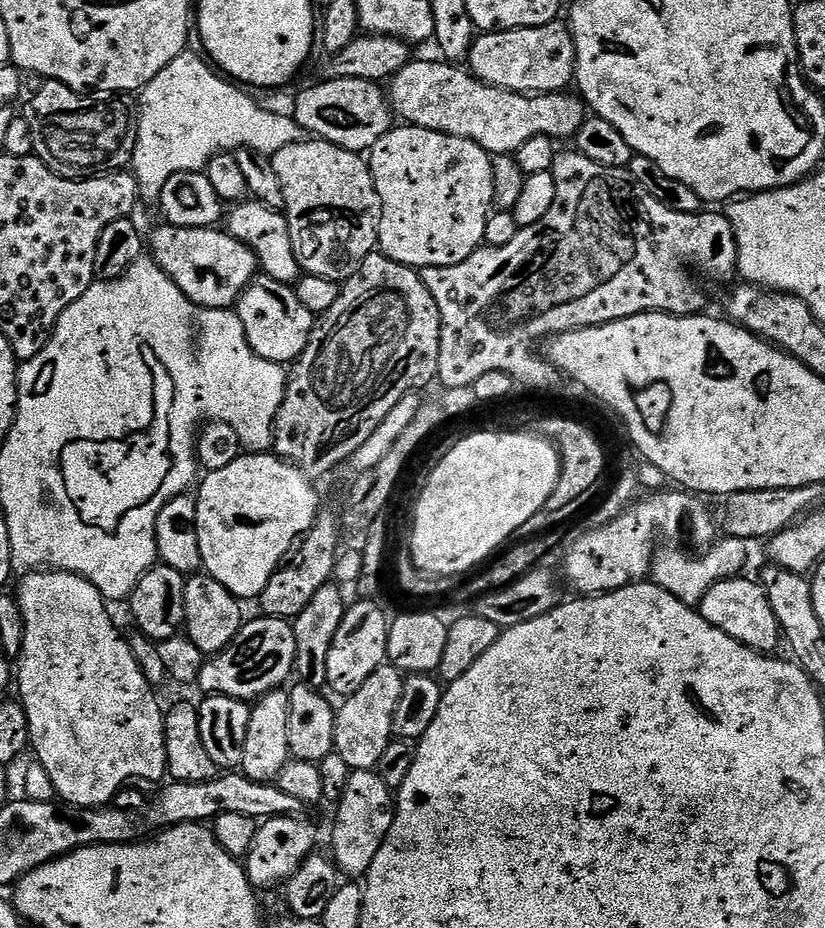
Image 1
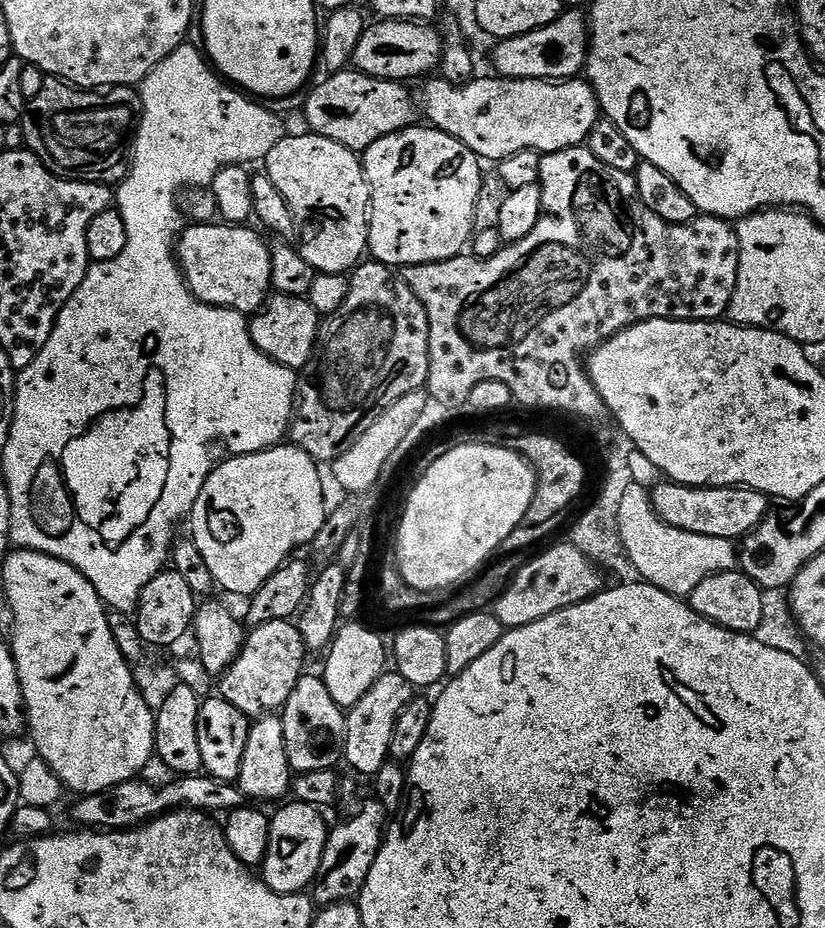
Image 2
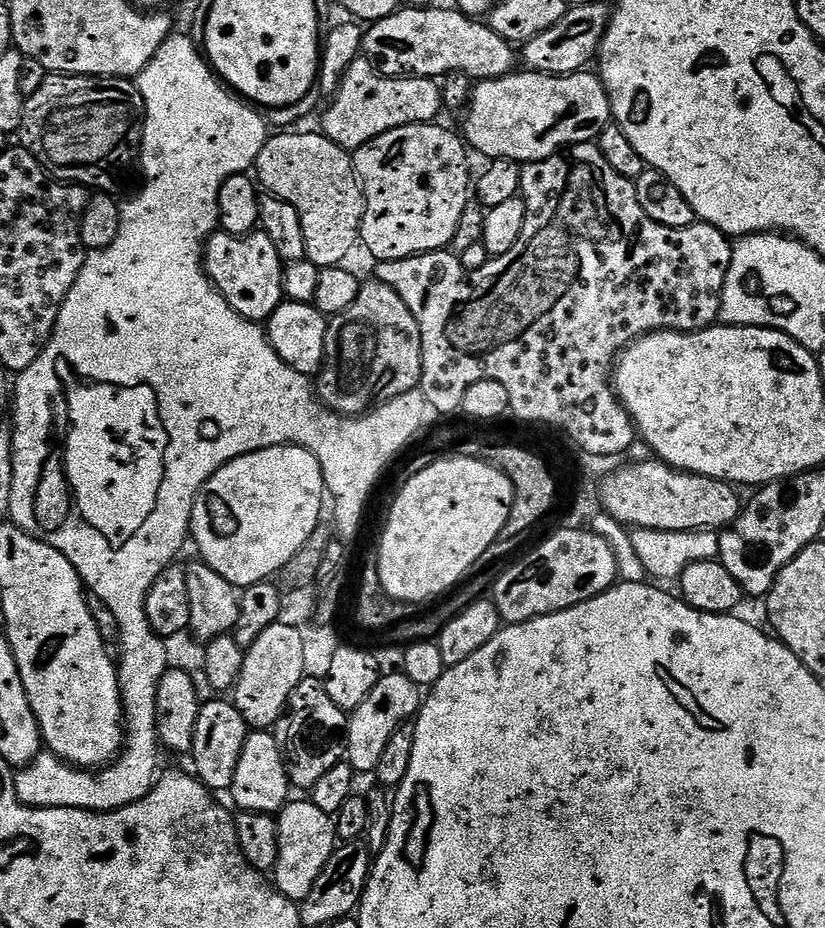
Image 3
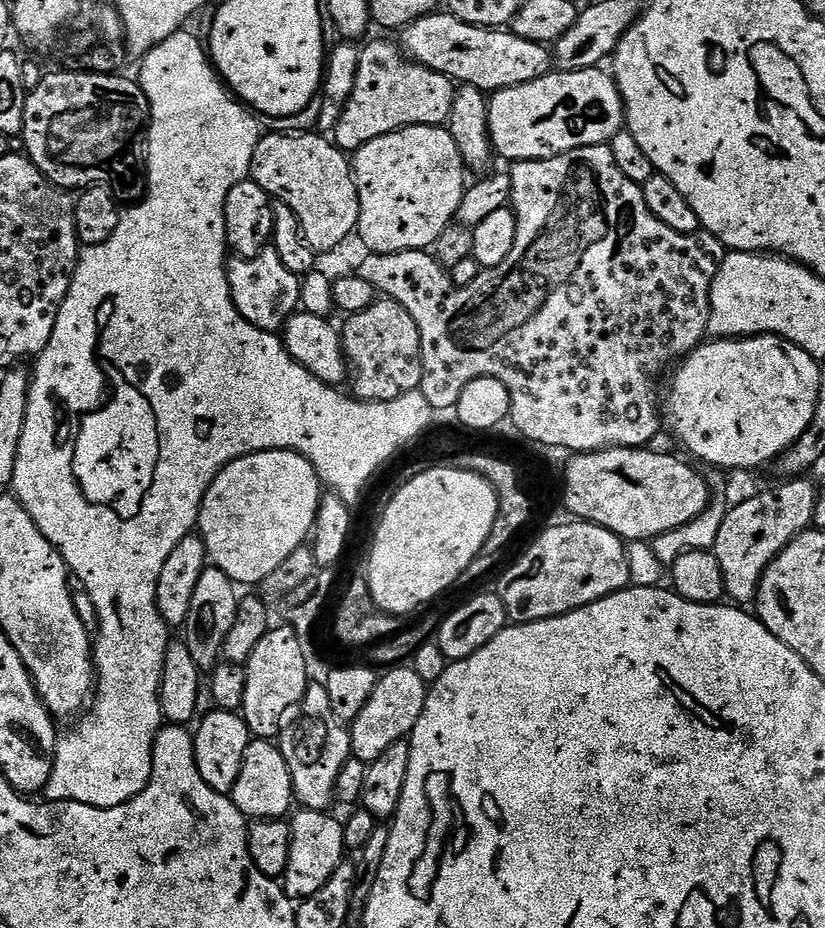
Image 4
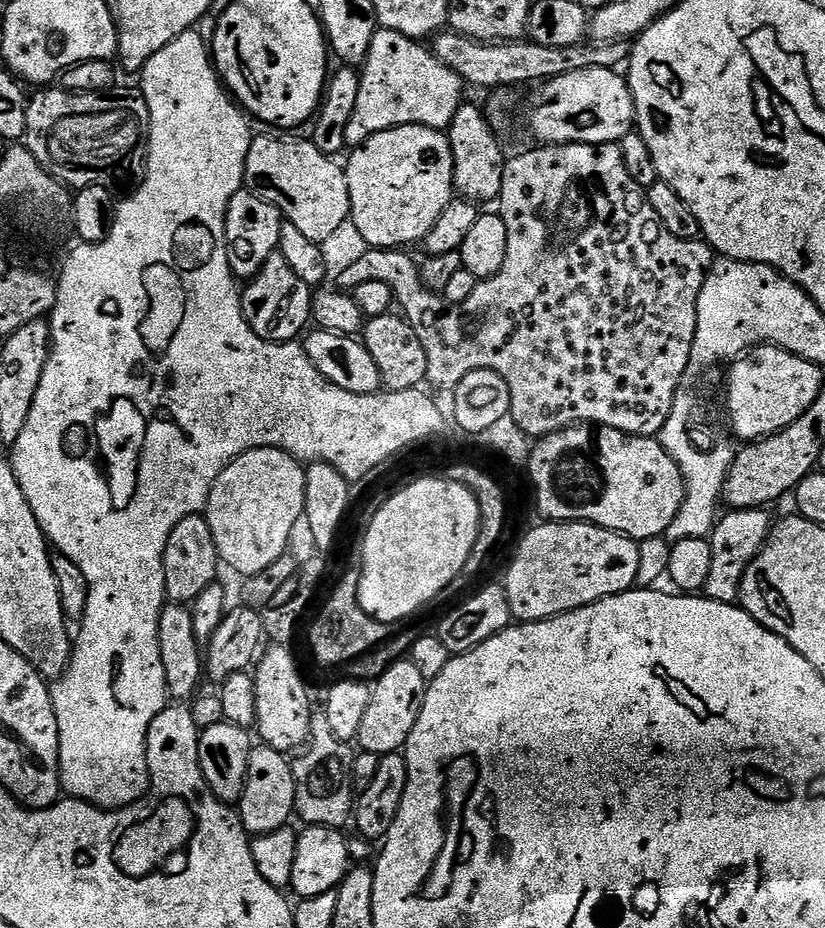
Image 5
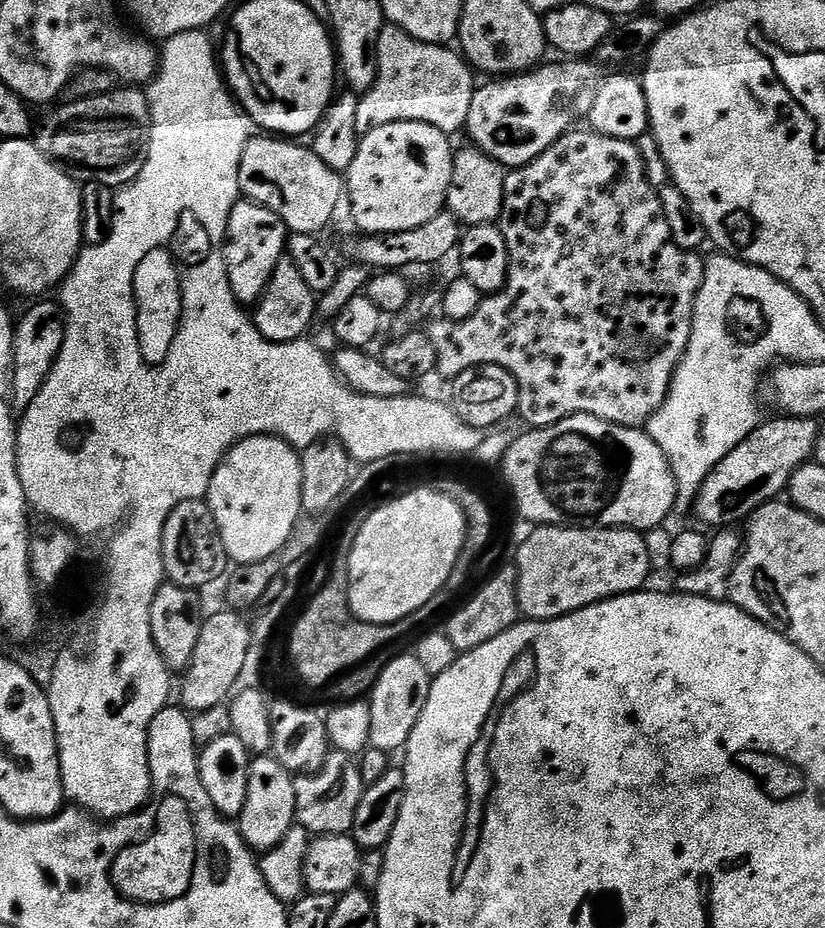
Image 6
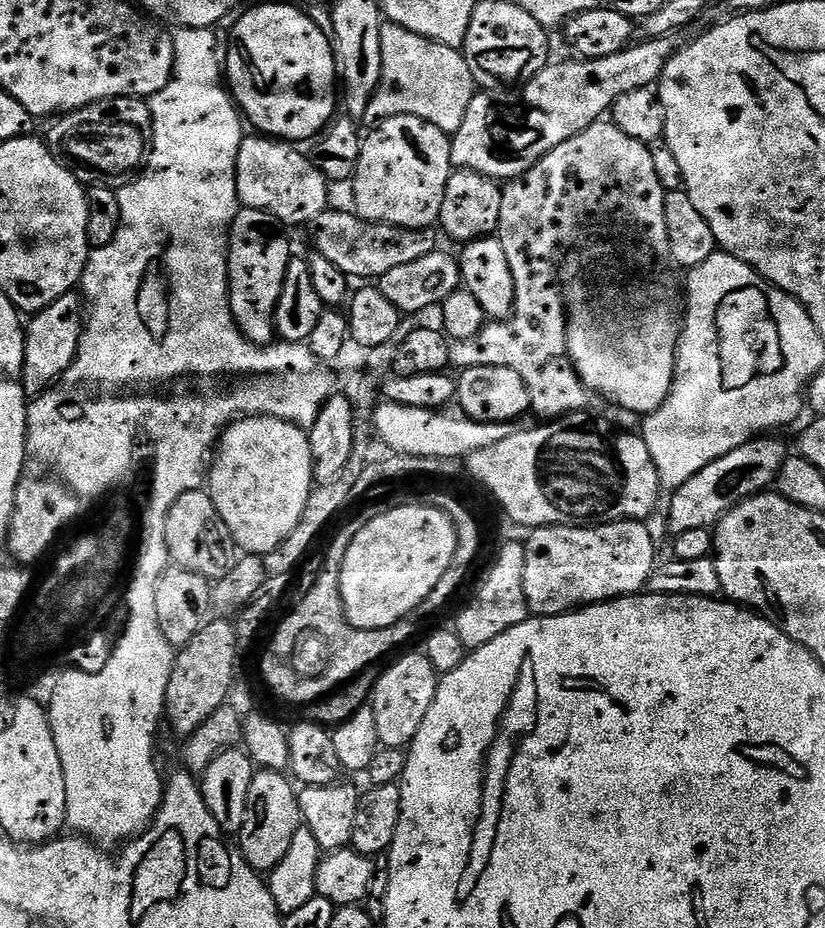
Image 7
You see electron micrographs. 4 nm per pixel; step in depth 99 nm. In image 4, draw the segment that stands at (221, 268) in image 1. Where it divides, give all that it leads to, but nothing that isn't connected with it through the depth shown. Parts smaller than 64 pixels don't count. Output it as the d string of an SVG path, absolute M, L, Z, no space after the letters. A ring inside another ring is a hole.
M266 247L249 260L232 258L228 261L228 281L230 294L234 298L234 306L238 306L238 314L246 318L258 330L279 333L284 323L300 308L301 277L295 276L278 258L278 250Z

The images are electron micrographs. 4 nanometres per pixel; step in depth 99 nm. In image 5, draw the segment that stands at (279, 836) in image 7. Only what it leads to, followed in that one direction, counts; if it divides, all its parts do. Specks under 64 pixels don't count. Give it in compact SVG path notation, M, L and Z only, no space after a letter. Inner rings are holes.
M253 747L244 783L244 793L238 801L240 820L252 836L270 834L285 827L293 819L296 810L296 787L292 773L292 760L273 748Z

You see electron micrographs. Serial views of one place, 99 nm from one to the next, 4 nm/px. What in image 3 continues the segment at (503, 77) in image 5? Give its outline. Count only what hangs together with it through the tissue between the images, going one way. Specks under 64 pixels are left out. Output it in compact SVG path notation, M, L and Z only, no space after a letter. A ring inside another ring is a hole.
M455 7L407 8L371 21L364 33L363 55L383 75L444 78L449 72L461 72L474 82L507 76L518 64L518 52L487 23L465 16Z

